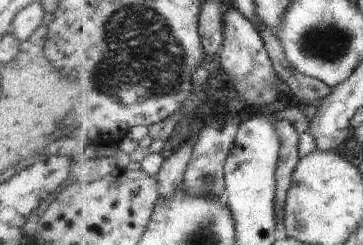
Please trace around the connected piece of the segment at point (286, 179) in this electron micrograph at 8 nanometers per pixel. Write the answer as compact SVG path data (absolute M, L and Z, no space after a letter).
M279 120L278 132L282 137L282 152L277 168L277 200L279 204L284 208L283 224L285 226L285 204L289 197L289 190L292 184L293 174L298 168L300 159L300 132L294 128L294 124L290 121Z

